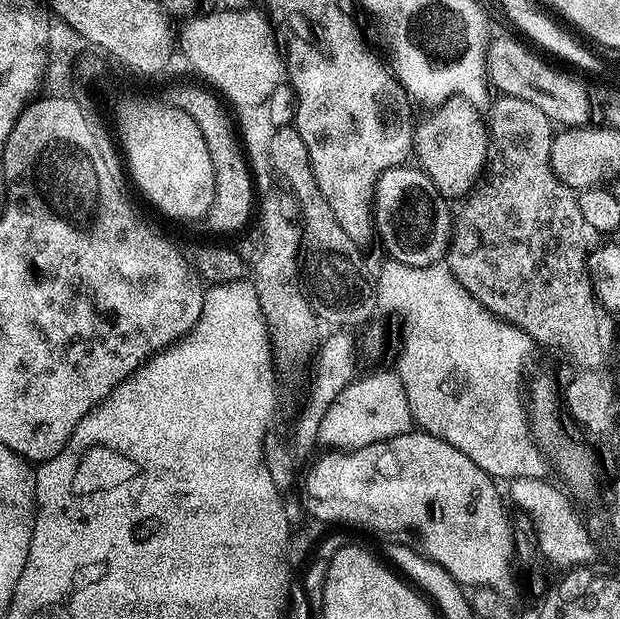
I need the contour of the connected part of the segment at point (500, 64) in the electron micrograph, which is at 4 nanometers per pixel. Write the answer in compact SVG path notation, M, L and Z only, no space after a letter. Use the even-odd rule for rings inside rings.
M493 37L488 44L488 54L484 57L484 66L488 70L488 80L493 87L500 89L501 95L518 100L526 100L534 104L534 108L542 108L546 116L553 124L561 127L589 125L588 113L593 113L592 102L586 98L586 94L579 89L568 74L550 76L550 68L540 66L535 60L534 54L526 54L516 45L516 38Z

